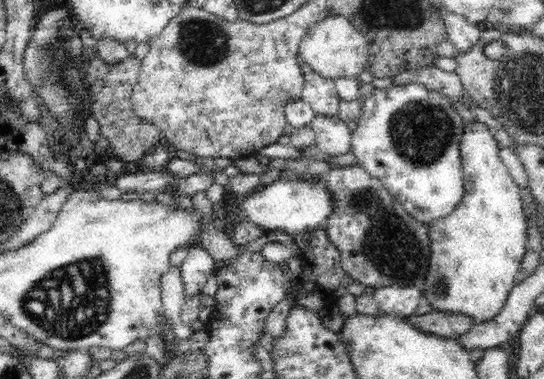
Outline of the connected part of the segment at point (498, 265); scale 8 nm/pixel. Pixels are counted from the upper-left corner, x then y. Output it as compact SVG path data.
M484 124L466 125L461 158L465 192L451 214L429 225L429 266L421 296L432 311L466 316L473 327L503 310L520 276L528 226L519 186L498 155L493 132Z

